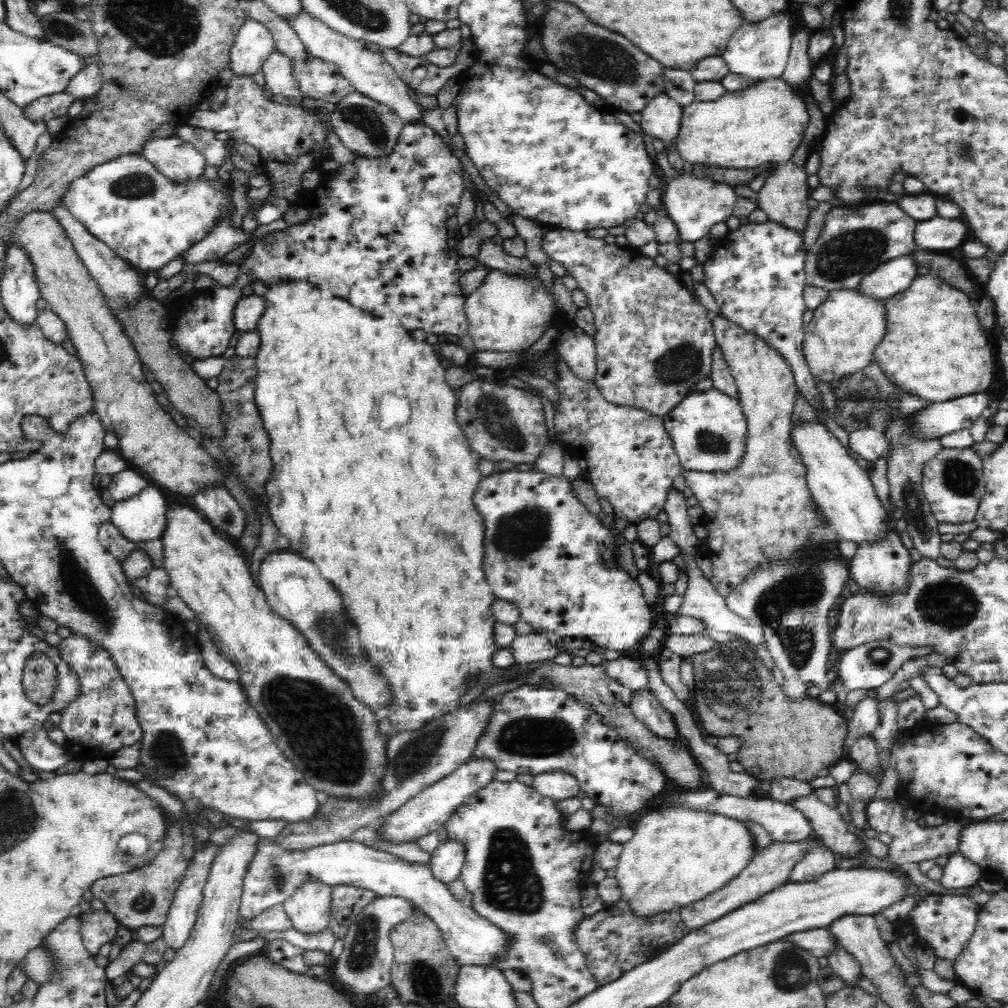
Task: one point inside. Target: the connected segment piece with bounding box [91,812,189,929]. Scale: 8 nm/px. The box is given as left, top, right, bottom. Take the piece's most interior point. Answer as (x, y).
(142, 897)

